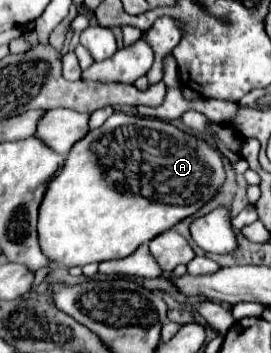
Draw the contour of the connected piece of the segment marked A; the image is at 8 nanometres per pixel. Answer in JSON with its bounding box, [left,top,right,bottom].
[37,113,223,273]

